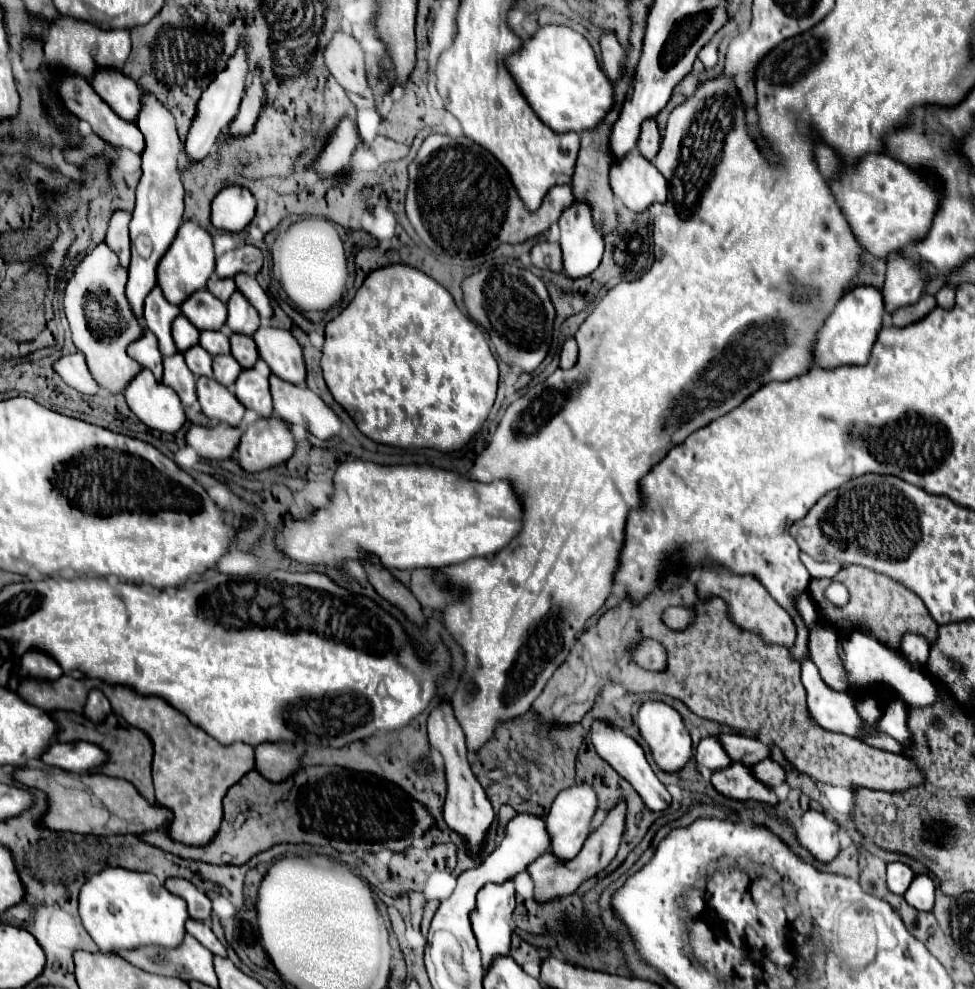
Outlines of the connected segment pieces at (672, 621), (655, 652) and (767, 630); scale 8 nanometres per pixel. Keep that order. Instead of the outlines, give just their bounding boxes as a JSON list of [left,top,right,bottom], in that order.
[[661,607,695,631],[631,639,667,671],[695,567,795,647]]

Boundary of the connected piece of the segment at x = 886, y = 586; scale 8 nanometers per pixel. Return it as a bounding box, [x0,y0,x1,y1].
[809,565,939,651]

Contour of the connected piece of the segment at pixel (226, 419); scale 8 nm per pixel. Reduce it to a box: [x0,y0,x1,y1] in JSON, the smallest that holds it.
[197,377,245,427]

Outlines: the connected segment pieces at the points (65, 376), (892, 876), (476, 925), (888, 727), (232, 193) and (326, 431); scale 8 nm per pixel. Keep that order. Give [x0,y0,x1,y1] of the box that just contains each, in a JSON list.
[[55,351,101,395],[887,863,913,895],[471,879,515,969],[879,701,909,745],[211,185,257,233],[271,375,341,441]]

